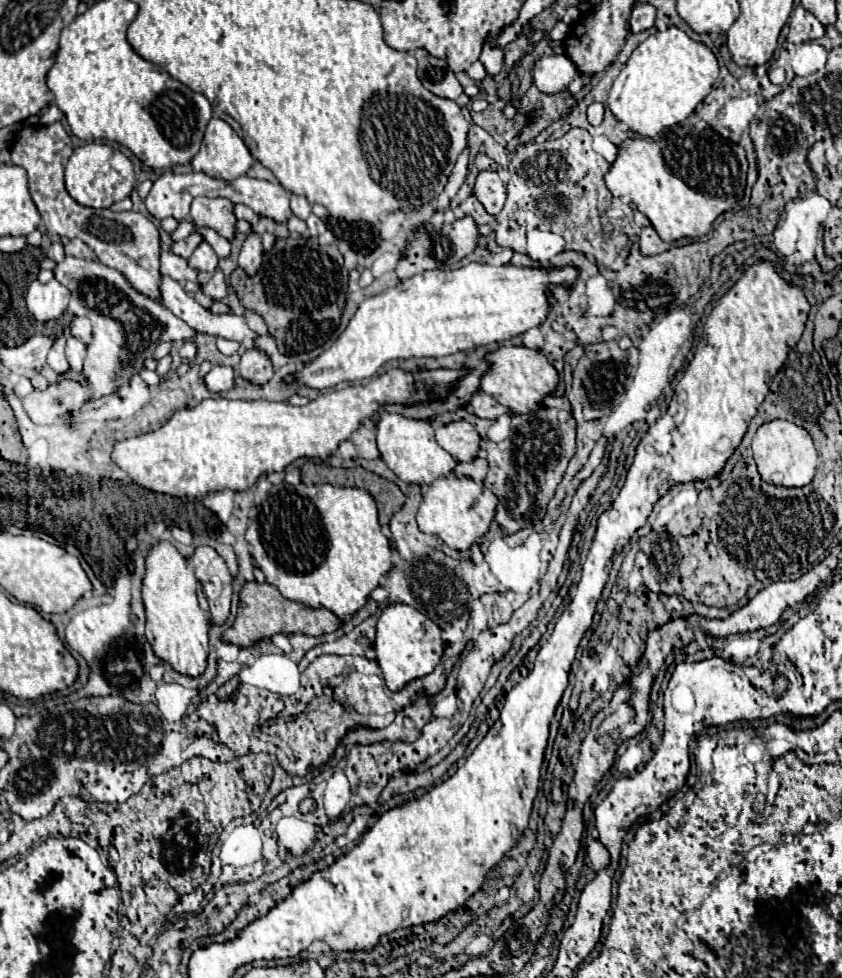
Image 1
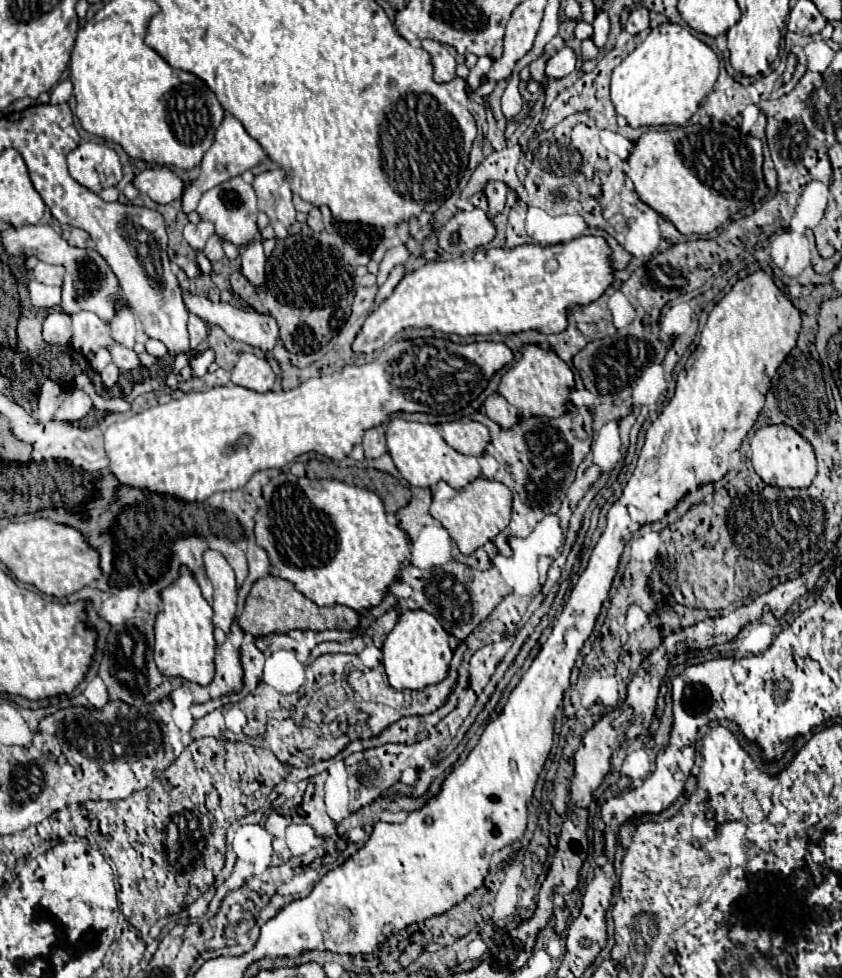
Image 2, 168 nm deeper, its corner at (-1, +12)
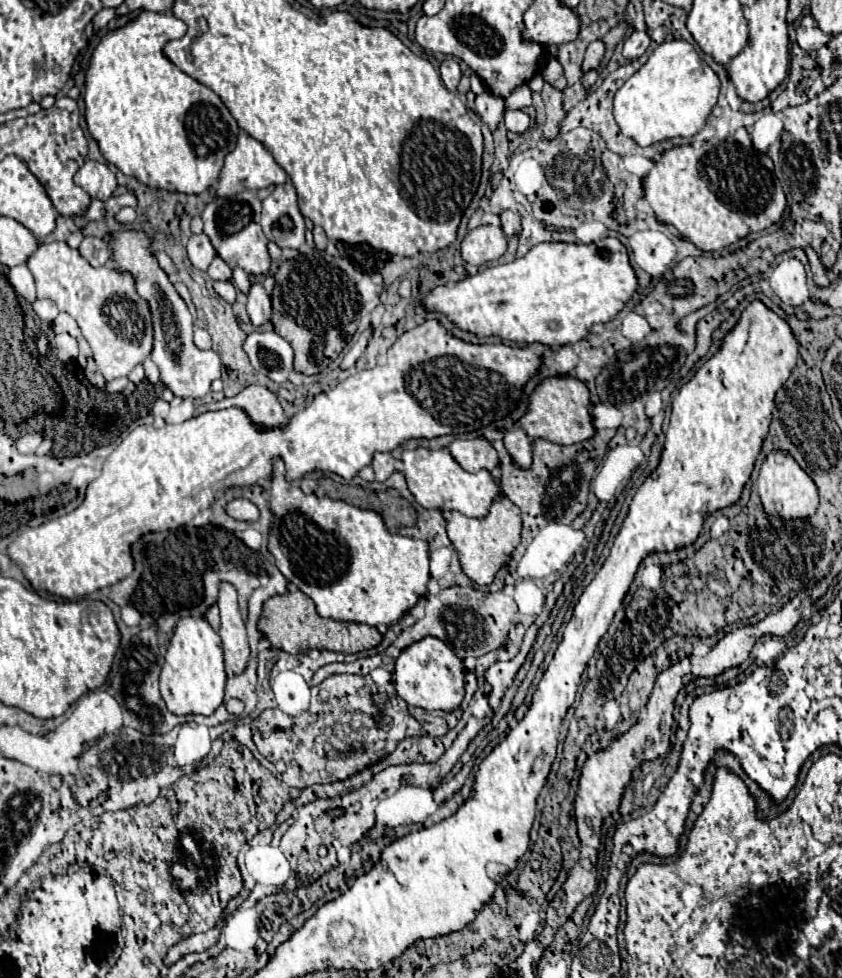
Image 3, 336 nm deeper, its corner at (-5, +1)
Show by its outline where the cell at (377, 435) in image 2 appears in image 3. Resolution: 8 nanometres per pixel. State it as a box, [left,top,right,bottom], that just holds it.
[373,453,395,481]

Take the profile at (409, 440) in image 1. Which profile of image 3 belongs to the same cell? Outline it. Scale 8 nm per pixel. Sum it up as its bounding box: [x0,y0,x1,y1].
[403,449,499,519]

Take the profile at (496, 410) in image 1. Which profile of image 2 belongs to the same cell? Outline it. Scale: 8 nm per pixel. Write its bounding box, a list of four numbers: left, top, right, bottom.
[481,394,519,428]

